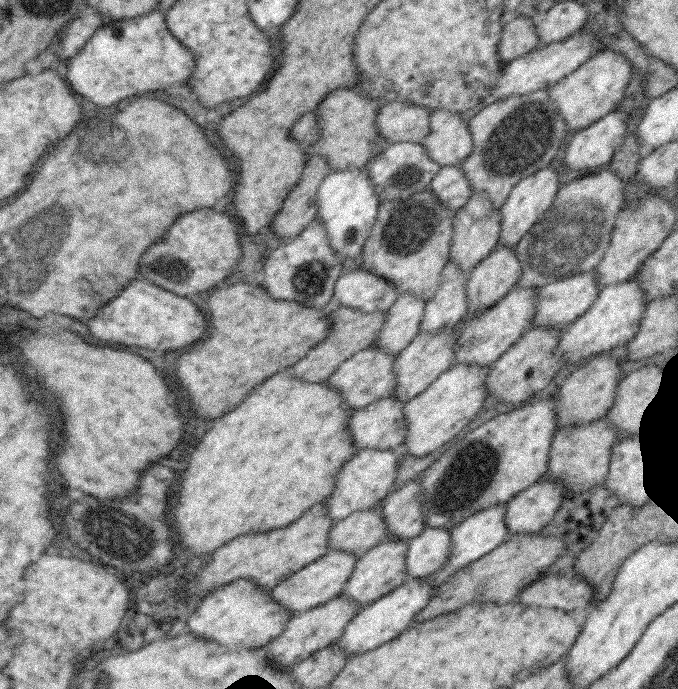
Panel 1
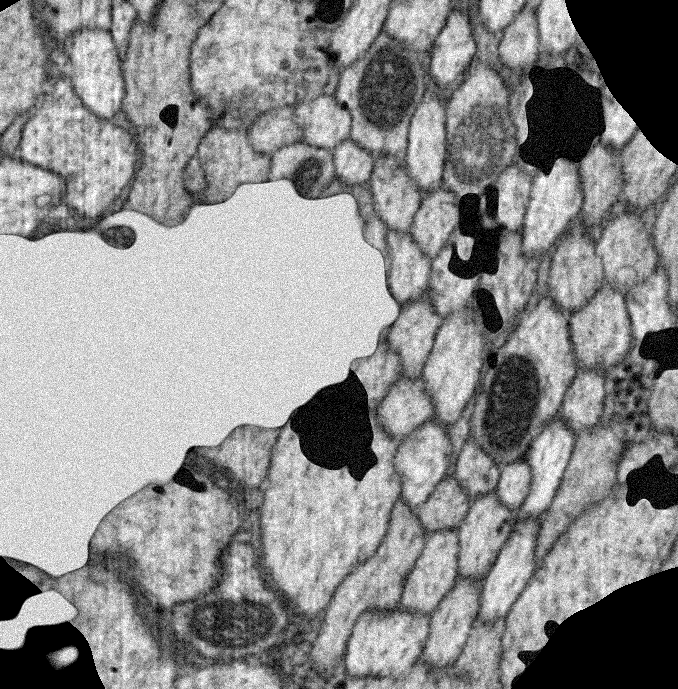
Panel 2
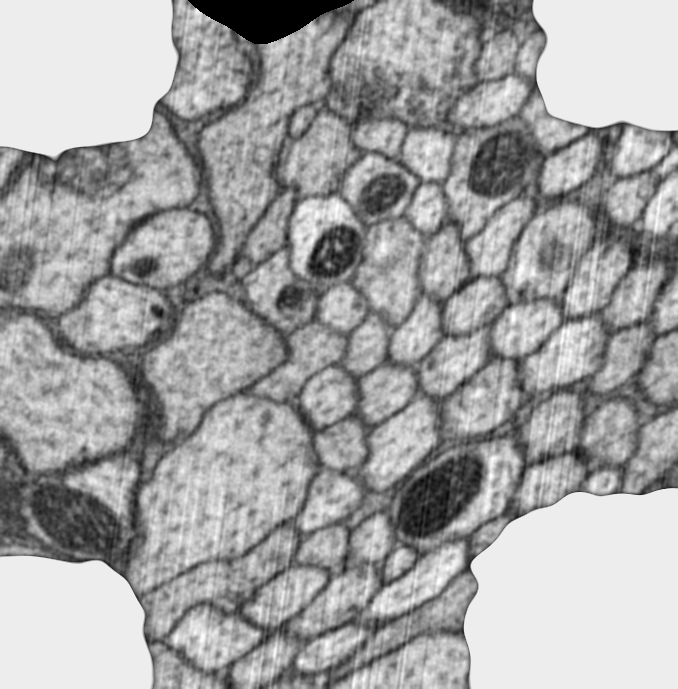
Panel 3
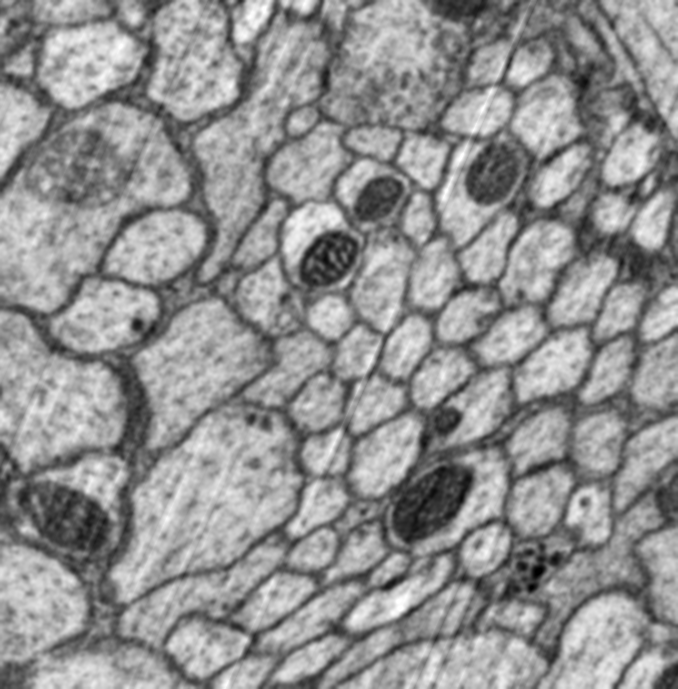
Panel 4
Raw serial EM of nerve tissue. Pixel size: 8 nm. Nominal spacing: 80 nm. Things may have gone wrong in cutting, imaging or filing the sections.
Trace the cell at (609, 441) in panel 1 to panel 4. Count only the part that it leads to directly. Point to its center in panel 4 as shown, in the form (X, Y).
(535, 507)

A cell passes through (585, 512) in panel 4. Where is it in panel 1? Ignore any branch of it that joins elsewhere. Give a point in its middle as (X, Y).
(632, 475)

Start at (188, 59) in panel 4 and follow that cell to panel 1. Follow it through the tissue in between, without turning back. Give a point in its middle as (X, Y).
(233, 57)

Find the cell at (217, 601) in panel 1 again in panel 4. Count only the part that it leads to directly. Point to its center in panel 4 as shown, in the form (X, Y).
(200, 647)

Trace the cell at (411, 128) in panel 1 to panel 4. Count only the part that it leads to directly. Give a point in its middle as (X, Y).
(382, 143)

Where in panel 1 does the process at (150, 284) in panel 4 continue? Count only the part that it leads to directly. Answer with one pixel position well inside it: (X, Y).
(204, 249)

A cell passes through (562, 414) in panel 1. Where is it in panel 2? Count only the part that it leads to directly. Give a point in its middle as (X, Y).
(577, 273)

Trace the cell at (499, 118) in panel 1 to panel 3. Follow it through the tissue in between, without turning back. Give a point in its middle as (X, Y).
(492, 165)

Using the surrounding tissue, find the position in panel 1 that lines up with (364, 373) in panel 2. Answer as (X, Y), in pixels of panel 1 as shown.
(346, 382)

